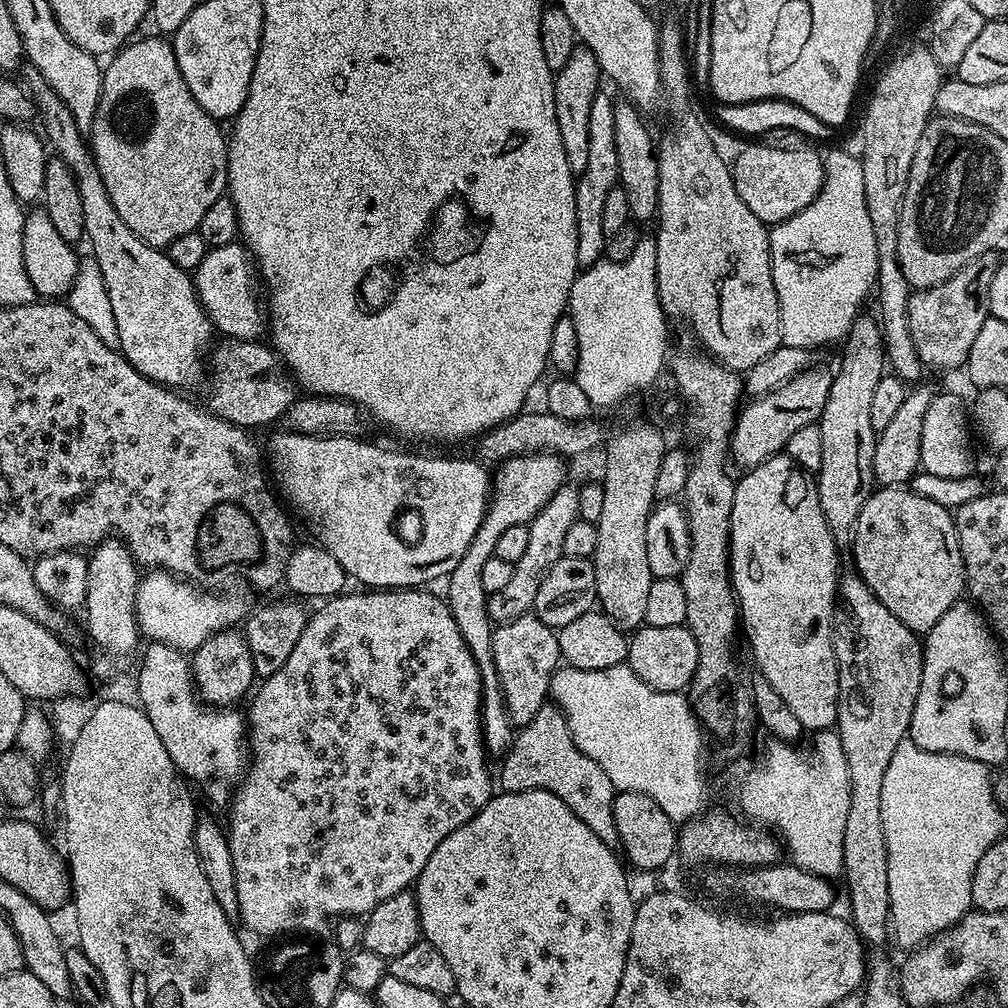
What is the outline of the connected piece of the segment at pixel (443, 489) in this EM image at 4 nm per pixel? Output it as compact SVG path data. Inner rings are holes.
M295 430L283 431L268 448L266 444L271 479L278 492L280 487L279 495L286 504L288 499L287 507L296 511L316 535L315 543L334 554L348 577L360 583L357 585L368 590L420 590L431 585L431 580L443 581L462 562L474 534L478 534L478 526L482 526L494 487L489 469L479 459L415 456L412 452L379 448L354 436L307 436Z

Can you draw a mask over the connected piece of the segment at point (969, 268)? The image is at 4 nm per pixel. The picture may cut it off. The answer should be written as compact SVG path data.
M995 251L973 260L961 272L956 272L946 282L933 288L913 291L908 303L908 321L914 346L920 355L921 365L932 368L960 368L968 363L970 346L978 338L978 330L990 315L990 286L996 274L998 256Z

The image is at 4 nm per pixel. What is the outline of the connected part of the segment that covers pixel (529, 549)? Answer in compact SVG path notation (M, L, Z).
M576 486L560 488L558 494L554 494L554 498L528 525L530 543L526 546L524 557L512 565L510 583L502 590L489 595L488 616L492 619L493 625L509 624L514 622L514 618L522 618L535 609L542 580L546 578L546 574L550 574L550 566L554 566L554 562L558 562L560 557L564 555L566 530L570 530L570 526L574 526L574 522L580 519L579 492L580 489Z

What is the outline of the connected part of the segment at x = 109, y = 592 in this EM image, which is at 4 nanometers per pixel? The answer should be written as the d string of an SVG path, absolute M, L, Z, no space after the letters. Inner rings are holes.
M109 538L97 544L87 561L88 593L82 612L88 615L87 639L96 643L92 648L92 672L100 680L116 680L123 672L131 668L133 671L134 661L142 648L142 633L136 621L138 565L132 551L119 538Z

